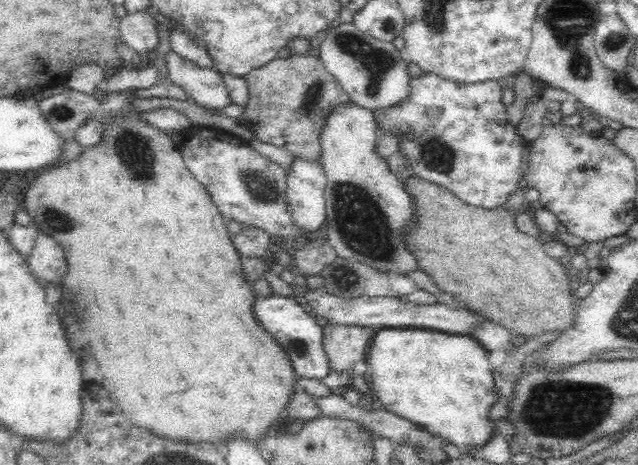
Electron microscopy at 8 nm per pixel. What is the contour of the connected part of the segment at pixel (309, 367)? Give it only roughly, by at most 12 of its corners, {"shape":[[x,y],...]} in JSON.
{"shape":[[299,299],[252,304],[260,325],[289,355],[297,378],[332,370],[323,327]]}

